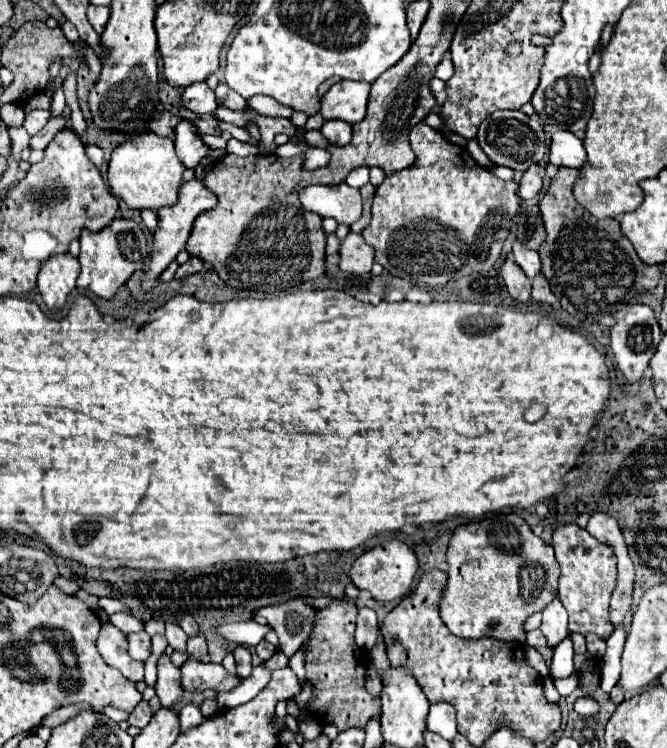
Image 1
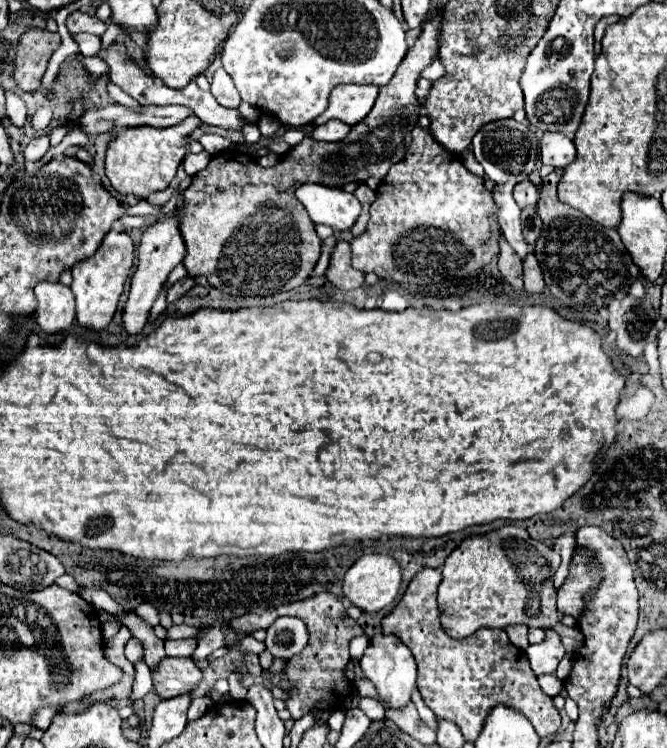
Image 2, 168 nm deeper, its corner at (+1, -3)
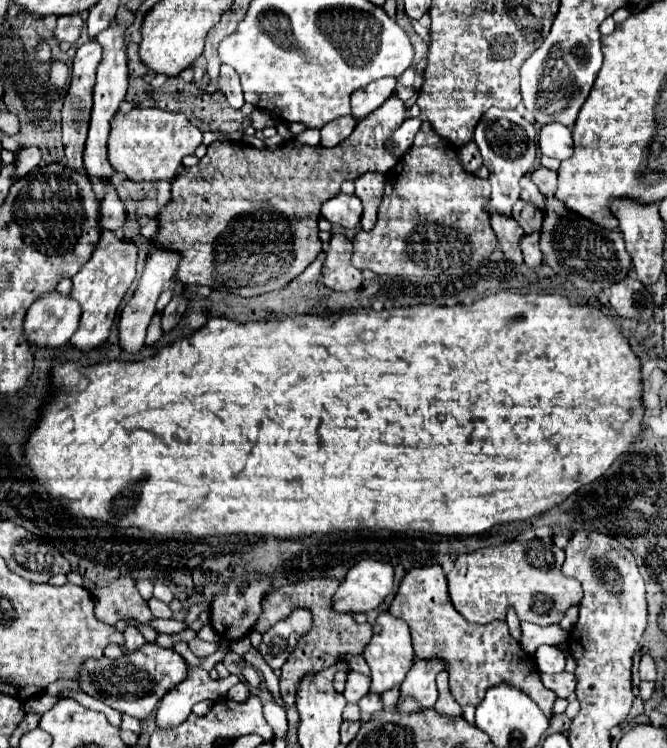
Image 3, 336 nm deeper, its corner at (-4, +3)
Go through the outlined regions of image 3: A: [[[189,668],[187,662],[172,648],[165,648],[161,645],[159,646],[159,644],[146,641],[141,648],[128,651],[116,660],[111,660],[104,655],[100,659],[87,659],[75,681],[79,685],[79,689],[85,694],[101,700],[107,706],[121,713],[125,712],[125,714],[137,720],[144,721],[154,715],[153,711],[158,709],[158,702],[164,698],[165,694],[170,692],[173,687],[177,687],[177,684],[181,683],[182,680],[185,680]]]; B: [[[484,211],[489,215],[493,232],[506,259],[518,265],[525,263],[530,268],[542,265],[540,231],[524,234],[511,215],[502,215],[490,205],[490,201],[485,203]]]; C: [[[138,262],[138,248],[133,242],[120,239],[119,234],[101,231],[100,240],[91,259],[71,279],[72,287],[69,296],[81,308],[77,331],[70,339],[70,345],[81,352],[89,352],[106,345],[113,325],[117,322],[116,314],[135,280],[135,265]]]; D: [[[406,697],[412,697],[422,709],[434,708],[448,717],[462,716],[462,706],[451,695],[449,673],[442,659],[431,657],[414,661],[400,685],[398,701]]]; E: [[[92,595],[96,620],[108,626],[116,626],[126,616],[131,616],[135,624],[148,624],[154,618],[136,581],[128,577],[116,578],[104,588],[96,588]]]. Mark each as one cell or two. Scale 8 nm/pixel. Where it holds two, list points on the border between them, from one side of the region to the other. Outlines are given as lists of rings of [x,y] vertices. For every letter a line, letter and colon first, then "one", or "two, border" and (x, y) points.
A: one
B: two, border (523, 232), (519, 240), (519, 247), (524, 262)
C: one
D: two, border (445, 671), (442, 670), (435, 677), (437, 699), (433, 705), (434, 707)
E: one

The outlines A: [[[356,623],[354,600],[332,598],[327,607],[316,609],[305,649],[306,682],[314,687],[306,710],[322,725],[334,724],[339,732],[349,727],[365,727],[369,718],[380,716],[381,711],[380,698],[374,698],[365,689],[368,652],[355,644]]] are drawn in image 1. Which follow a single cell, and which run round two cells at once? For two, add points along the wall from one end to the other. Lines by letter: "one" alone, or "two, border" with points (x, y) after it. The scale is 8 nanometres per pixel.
A: one

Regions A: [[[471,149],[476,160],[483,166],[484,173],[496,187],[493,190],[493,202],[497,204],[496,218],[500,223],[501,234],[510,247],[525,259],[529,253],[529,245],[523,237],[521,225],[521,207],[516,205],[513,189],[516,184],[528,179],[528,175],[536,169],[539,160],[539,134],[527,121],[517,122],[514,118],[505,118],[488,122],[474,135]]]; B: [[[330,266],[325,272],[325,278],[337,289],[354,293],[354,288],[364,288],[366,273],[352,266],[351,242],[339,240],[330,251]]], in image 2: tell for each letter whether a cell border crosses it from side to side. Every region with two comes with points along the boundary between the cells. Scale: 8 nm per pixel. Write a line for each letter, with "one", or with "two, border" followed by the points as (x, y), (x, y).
A: one
B: one

